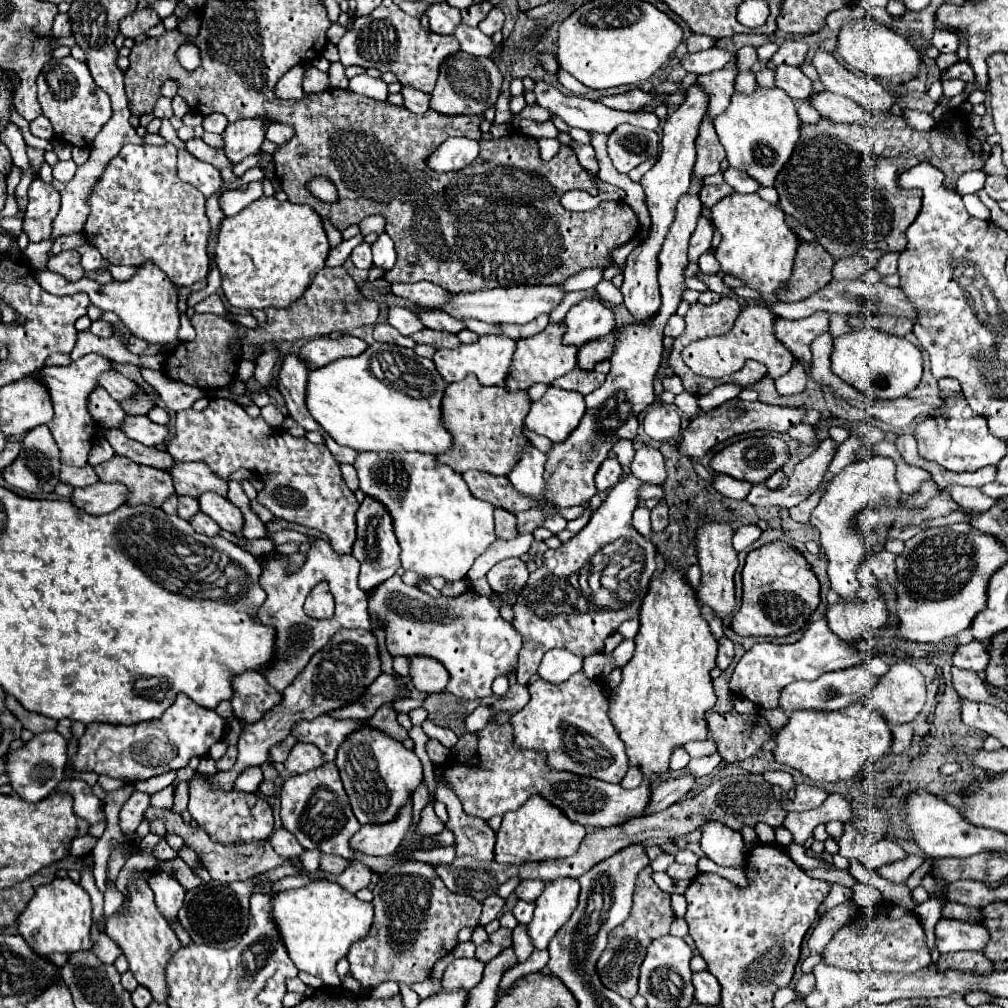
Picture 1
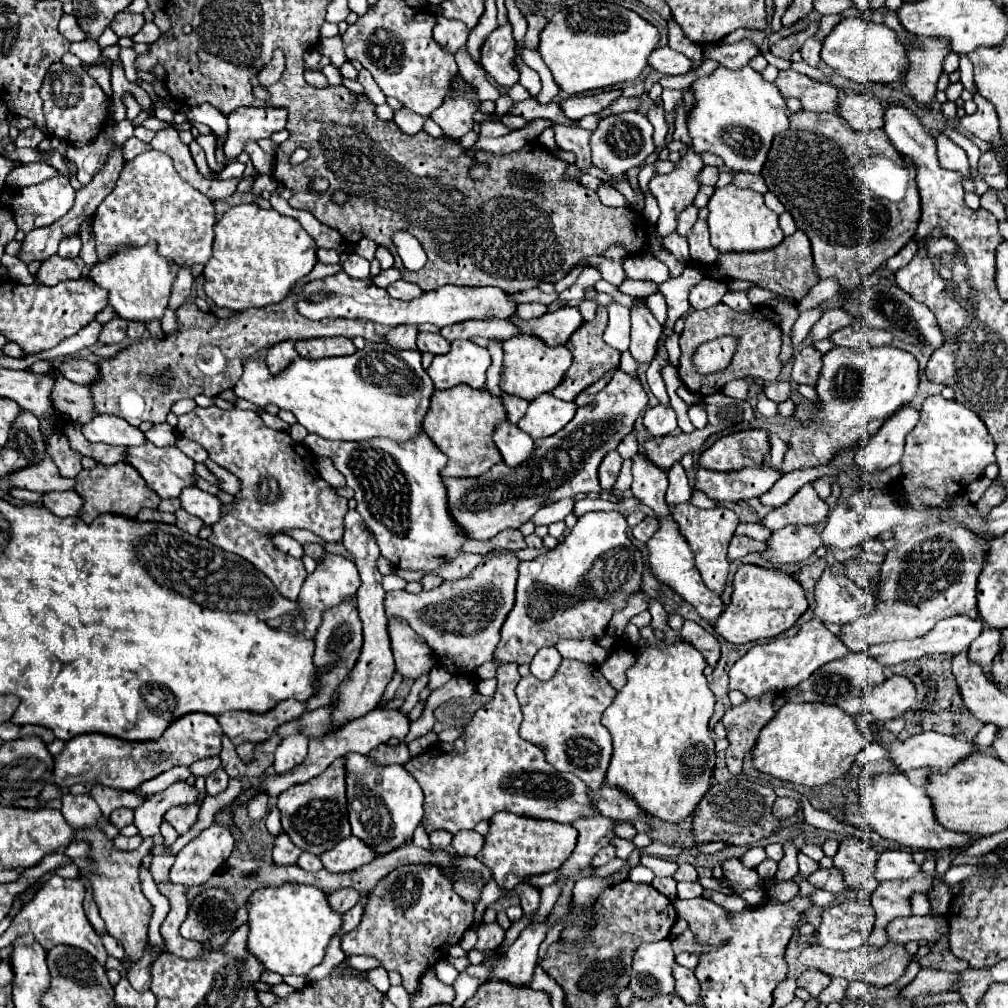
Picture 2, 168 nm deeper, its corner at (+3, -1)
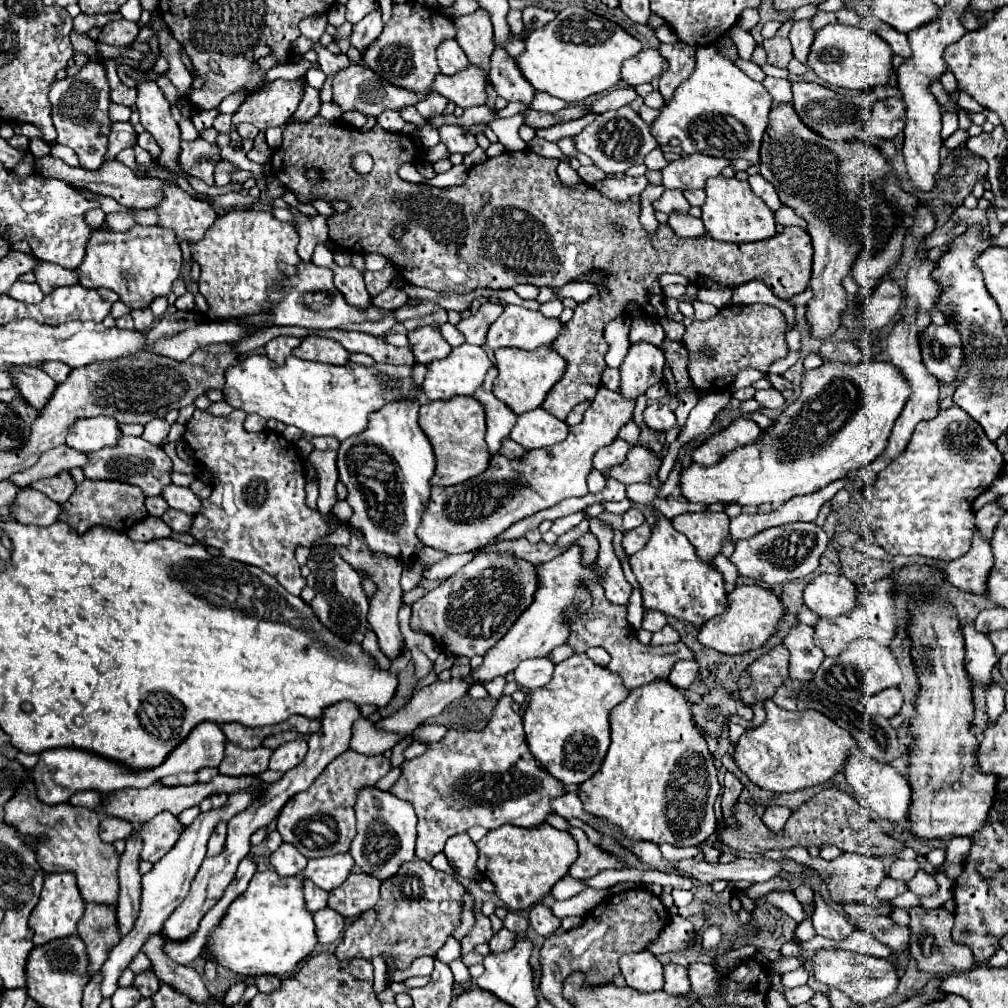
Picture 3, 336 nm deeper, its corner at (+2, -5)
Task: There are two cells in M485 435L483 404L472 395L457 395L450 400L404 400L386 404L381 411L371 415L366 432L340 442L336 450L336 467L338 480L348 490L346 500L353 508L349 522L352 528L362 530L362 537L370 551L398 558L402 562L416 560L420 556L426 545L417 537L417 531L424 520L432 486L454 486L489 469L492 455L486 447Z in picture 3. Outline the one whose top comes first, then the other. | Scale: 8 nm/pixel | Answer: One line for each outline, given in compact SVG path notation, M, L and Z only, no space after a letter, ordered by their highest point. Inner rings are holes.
M457 395L450 400L425 400L419 407L418 424L435 452L437 465L431 479L432 486L454 486L489 469L492 455L489 455L485 442L485 408L474 396Z
M404 400L386 404L381 411L371 415L366 432L343 440L336 450L338 480L347 487L346 500L353 508L349 520L352 528L362 530L362 537L370 551L398 558L402 562L416 560L426 547L417 537L417 531L428 508L432 491L431 479L437 465L433 446L418 424L420 405L421 400Z

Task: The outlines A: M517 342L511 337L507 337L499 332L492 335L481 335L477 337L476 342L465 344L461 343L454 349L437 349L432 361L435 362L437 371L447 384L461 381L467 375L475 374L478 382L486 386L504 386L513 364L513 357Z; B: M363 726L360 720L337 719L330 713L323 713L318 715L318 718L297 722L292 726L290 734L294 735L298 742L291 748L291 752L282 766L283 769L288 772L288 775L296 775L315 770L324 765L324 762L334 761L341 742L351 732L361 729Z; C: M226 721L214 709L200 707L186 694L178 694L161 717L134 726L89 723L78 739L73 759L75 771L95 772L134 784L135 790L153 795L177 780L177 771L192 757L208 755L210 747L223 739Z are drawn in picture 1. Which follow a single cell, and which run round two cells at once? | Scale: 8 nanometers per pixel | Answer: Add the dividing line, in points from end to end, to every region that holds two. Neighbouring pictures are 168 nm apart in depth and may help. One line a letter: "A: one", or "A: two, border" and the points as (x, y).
A: one
B: two, border (298, 742), (312, 742), (322, 753), (324, 761)
C: two, border (176, 771), (174, 769), (170, 770), (133, 783)

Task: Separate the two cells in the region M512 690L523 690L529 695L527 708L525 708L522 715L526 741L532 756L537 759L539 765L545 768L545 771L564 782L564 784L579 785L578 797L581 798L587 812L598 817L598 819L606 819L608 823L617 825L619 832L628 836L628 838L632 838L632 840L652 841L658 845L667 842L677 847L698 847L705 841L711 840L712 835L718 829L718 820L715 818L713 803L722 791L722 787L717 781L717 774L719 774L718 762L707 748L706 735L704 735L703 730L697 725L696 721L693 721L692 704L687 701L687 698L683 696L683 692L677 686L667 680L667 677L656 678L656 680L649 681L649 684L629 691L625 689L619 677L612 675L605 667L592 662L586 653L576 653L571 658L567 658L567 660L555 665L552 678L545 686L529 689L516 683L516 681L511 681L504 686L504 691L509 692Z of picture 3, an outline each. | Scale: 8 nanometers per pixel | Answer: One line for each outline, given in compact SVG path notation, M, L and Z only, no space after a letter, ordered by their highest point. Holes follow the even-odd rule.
M576 653L555 665L552 678L545 686L529 689L516 681L511 681L504 686L504 691L512 690L523 690L529 695L527 708L522 714L524 732L529 751L545 771L567 785L584 784L599 771L611 743L609 725L611 709L623 702L630 692L625 689L619 677L612 675L605 667L592 662L586 653Z
M667 677L656 678L656 680L649 681L649 684L645 684L630 691L623 702L614 706L609 716L611 743L604 764L594 776L591 776L584 784L579 785L578 797L581 798L585 810L590 812L591 815L598 817L598 819L606 819L608 823L617 825L619 832L628 836L628 838L632 838L632 840L652 841L654 844L658 845L667 842L677 847L698 847L705 843L705 841L711 840L712 835L718 829L718 820L715 818L716 815L713 811L713 803L722 791L722 787L719 785L719 781L717 781L719 766L713 754L711 754L709 748L707 748L707 740L705 740L706 735L704 735L703 730L697 725L696 721L693 721L691 706L692 704L683 696L683 692L681 692L677 686L671 684L671 682L667 680Z

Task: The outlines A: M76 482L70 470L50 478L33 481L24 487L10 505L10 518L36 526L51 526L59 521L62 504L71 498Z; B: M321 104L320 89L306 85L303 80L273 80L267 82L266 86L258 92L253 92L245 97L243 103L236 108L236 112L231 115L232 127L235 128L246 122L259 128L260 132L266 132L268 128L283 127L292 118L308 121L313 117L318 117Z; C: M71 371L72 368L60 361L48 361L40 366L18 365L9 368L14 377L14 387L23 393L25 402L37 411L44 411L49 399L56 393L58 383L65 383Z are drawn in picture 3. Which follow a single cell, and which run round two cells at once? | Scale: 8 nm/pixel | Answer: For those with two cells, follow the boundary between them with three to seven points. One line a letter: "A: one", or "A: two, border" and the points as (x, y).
A: two, border (29, 487), (42, 491), (50, 499), (61, 504)
B: two, border (306, 85), (294, 111), (294, 117)
C: two, border (39, 366), (48, 374), (57, 383)

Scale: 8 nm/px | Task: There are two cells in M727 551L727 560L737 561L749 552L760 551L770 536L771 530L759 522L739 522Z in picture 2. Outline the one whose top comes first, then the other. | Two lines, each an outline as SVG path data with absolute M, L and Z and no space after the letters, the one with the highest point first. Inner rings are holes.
M739 522L736 526L734 535L739 535L741 537L748 537L756 541L762 541L763 543L772 536L771 530L768 530L765 526L762 526L759 522Z
M733 535L731 544L727 551L727 560L730 562L737 561L746 556L749 552L760 551L763 549L764 543L756 541L748 537L741 537L739 535Z

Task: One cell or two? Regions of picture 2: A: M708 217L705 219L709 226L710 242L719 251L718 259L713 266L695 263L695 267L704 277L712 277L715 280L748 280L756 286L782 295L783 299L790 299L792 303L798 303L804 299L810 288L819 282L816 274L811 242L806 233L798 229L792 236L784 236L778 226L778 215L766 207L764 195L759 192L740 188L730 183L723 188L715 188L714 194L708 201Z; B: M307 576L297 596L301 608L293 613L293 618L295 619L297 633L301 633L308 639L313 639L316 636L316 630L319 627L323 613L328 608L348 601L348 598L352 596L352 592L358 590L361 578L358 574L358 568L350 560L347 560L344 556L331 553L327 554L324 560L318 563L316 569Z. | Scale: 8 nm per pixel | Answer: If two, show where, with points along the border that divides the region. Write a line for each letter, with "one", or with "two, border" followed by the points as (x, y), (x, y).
A: two, border (785, 236), (779, 244), (767, 250), (726, 251), (719, 253)
B: one

